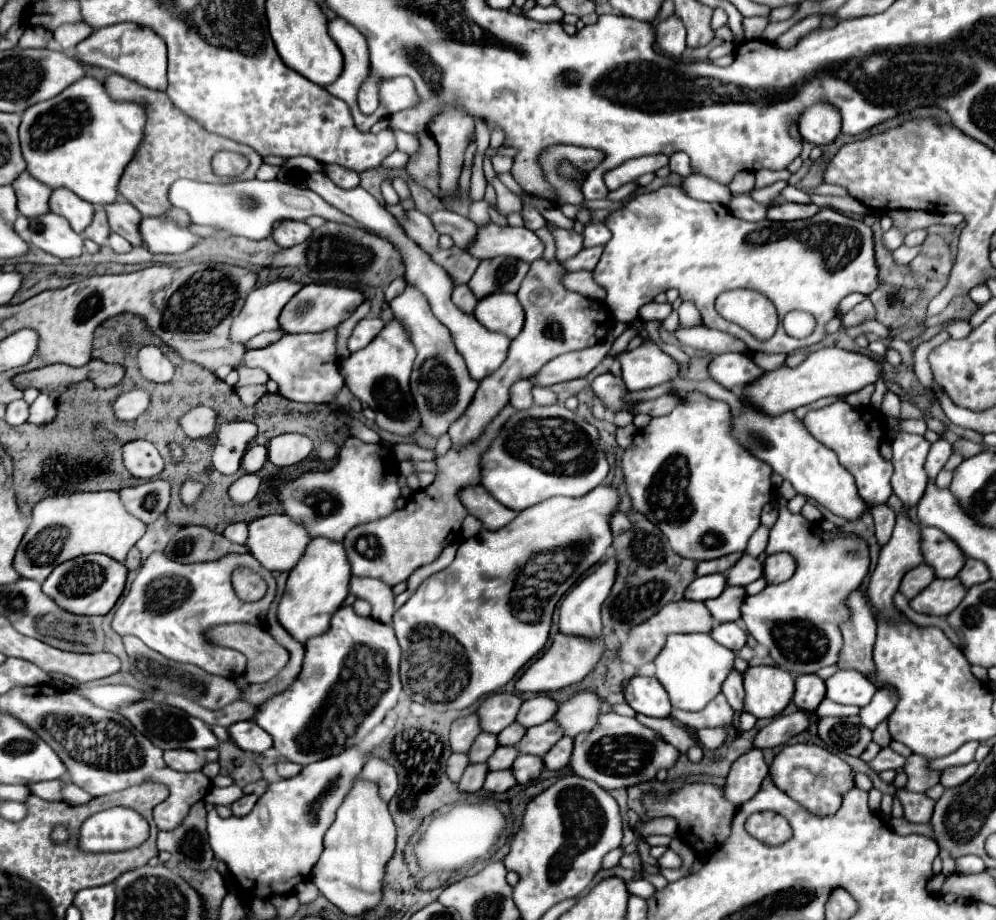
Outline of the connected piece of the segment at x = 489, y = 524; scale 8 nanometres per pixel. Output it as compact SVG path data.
M472 486L472 490L462 490L460 498L464 506L468 506L468 512L476 516L488 530L498 530L518 516L516 510L502 506L484 486Z

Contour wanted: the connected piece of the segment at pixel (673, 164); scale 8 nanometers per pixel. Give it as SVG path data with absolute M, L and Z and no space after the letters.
M684 152L672 154L672 156L670 156L670 162L668 162L668 168L670 168L670 172L680 174L680 176L690 176L690 174L694 172L694 168L690 166L688 154L684 154Z

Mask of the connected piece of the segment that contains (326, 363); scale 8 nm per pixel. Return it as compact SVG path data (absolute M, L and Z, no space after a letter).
M336 328L318 334L286 334L276 344L260 350L248 350L244 364L266 370L278 384L278 392L294 402L334 402L344 386L344 378L338 370Z

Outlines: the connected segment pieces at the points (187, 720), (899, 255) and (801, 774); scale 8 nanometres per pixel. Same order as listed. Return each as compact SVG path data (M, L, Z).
M142 700L142 702L136 702L136 704L130 704L130 706L122 708L120 714L124 714L132 722L132 726L136 726L144 736L150 738L150 742L154 742L162 750L184 748L184 750L200 752L200 750L208 750L208 748L218 748L218 744L220 744L220 740L214 736L214 732L210 730L208 724L204 724L202 720L186 714L180 708L172 708L172 706L162 704L162 702Z
M900 246L898 250L894 250L894 260L900 264L910 264L920 254L920 250L922 250L920 246L912 246L912 248Z
M800 742L800 744L786 744L772 760L768 776L774 780L774 784L786 792L790 798L800 802L806 810L822 816L834 814L844 794L854 788L854 772L852 768L840 760L836 754L832 754L826 748L820 748L812 742Z

